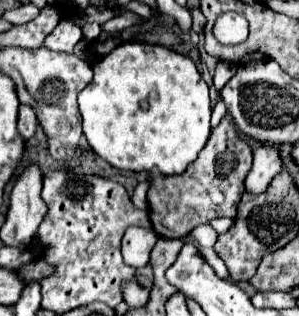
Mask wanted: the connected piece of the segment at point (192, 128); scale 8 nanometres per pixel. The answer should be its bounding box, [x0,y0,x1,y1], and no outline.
[78,43,210,175]

